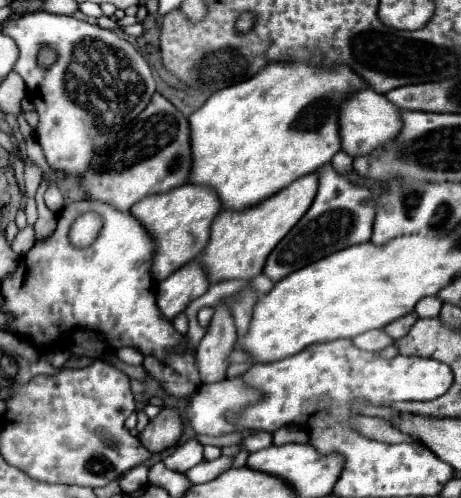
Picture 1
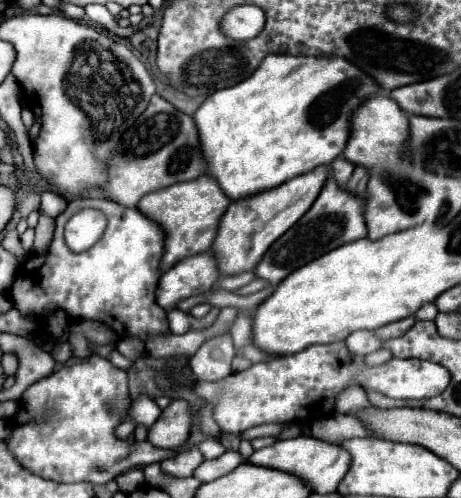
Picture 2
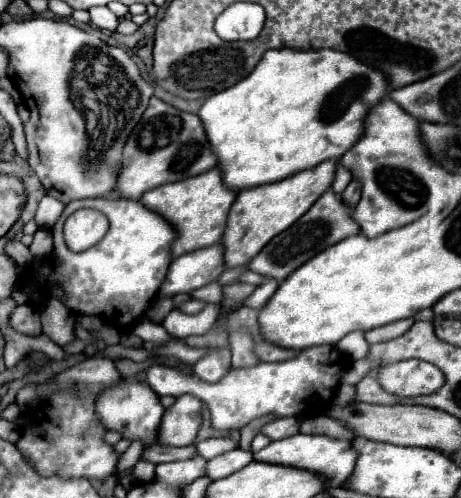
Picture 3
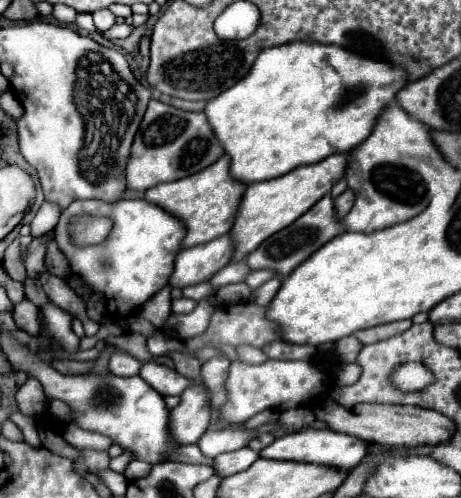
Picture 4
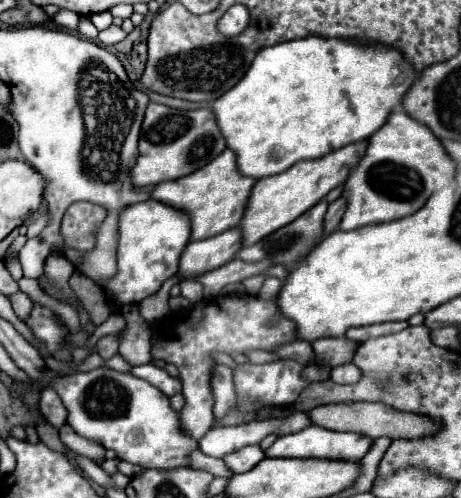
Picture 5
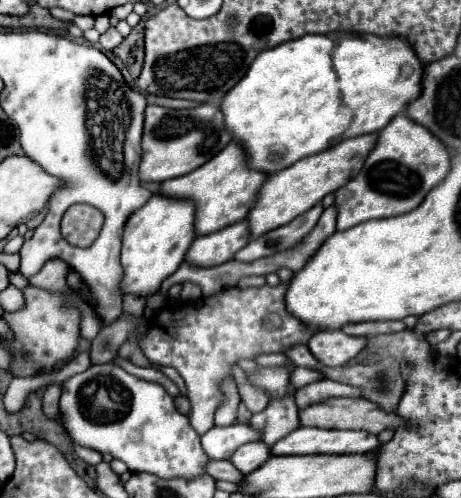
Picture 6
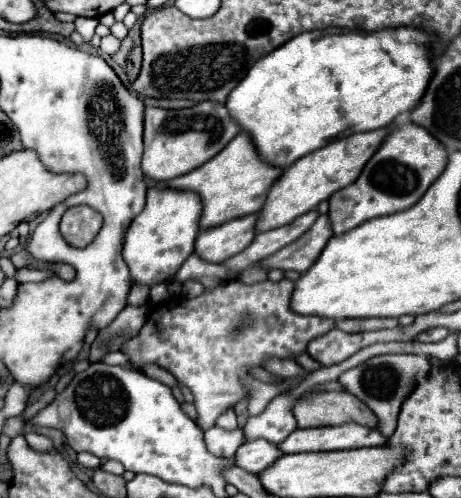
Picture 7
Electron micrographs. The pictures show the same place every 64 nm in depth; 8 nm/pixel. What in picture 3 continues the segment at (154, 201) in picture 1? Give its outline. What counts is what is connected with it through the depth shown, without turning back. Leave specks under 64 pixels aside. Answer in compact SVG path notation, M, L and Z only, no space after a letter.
M214 166L212 170L208 170L196 178L178 180L172 184L164 184L160 188L152 188L140 198L140 202L144 202L150 210L162 214L176 228L178 238L172 244L174 258L182 256L190 250L212 246L222 238L226 220L228 220L228 210L236 200L236 192L224 184L220 174L222 174L220 166Z

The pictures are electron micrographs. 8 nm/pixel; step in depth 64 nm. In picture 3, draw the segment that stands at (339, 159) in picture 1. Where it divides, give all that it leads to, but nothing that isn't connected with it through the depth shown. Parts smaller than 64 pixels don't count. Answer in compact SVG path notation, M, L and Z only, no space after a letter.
M339 164L331 188L333 188L333 191L336 194L340 195L348 186L351 179L352 175L350 172L346 170L346 168L344 168L341 164Z

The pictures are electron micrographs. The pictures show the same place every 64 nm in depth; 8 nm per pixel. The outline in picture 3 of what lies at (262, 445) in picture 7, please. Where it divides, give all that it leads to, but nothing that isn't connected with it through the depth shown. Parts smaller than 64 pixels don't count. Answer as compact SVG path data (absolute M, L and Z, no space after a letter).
M236 448L236 450L230 450L230 452L224 452L216 458L212 458L208 462L208 478L212 480L220 480L220 478L226 478L228 474L234 474L238 470L242 470L244 466L248 466L250 462L254 460L252 452L246 452L242 448Z

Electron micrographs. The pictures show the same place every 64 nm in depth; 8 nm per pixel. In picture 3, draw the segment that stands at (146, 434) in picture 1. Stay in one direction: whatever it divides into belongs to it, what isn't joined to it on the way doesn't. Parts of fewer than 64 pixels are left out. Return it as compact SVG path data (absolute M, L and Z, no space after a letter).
M184 394L164 412L158 442L166 446L188 446L196 440L202 426L202 402L192 394Z

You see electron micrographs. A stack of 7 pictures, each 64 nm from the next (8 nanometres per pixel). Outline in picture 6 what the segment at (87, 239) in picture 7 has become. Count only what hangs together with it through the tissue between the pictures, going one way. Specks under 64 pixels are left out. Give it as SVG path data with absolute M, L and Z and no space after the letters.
M76 204L66 210L62 218L62 236L72 246L90 246L102 228L102 214L88 206Z

